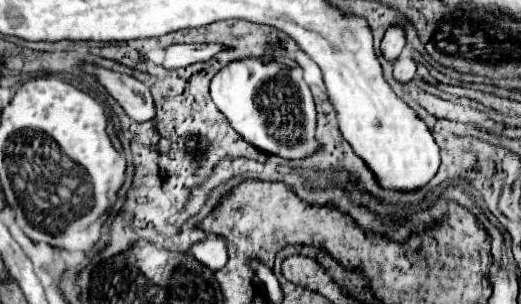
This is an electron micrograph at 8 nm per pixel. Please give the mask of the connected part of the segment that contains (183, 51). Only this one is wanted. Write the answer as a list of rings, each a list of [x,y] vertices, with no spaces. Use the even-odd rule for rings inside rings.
[[[168,45],[164,49],[166,57],[162,61],[162,67],[164,69],[186,67],[190,63],[198,63],[198,61],[210,59],[220,49],[222,49],[220,45]]]

